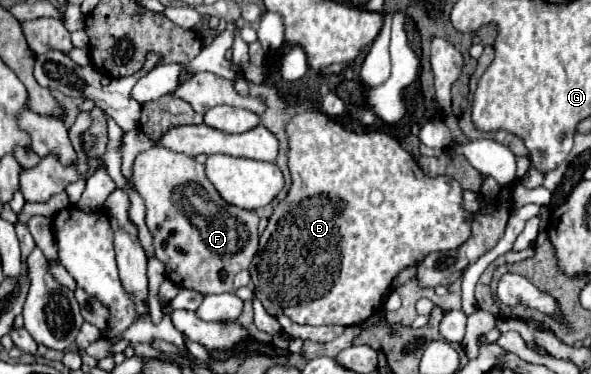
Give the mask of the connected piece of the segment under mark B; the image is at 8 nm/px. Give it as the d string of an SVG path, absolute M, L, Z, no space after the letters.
M305 112L295 116L287 124L289 136L289 170L293 186L283 202L275 206L273 216L269 218L269 226L261 234L257 256L249 266L251 280L255 284L255 296L263 302L265 310L271 316L279 316L279 310L289 316L295 324L309 324L309 326L323 326L323 324L341 324L341 326L357 326L363 320L371 318L379 308L385 292L389 290L393 278L407 266L419 264L427 254L441 252L441 250L455 250L465 244L471 236L471 214L463 208L463 188L451 176L427 176L417 166L413 156L401 148L397 139L376 131L355 133L341 128L341 124L333 122L329 116L321 112Z

